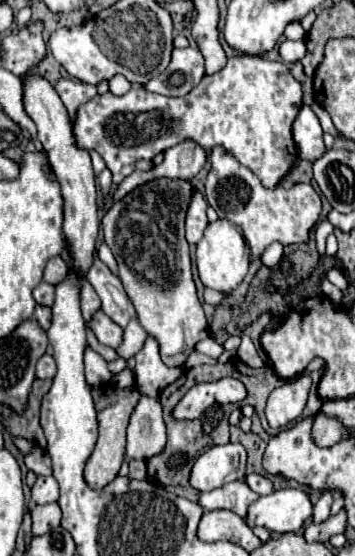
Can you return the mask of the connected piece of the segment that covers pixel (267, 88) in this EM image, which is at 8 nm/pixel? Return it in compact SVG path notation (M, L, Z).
M235 55L227 61L223 71L215 75L205 75L201 83L183 97L163 97L157 93L149 93L143 87L133 87L129 93L121 97L115 97L113 93L95 95L87 103L79 105L79 109L75 111L77 119L73 119L71 123L75 133L75 145L85 151L95 149L103 157L107 169L111 171L115 185L119 185L127 175L135 171L135 163L139 159L151 161L155 155L163 153L165 149L185 139L193 139L207 151L211 151L215 145L221 143L245 167L249 167L265 187L277 187L281 177L291 169L291 165L297 159L291 125L303 105L301 95L303 95L301 85L293 79L289 67L283 65L281 61Z

